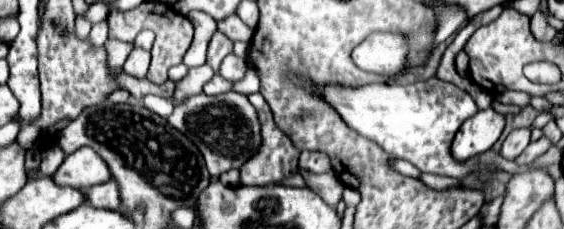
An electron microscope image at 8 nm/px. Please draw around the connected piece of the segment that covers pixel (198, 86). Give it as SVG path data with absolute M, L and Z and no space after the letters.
M202 64L198 68L190 68L188 76L178 82L178 90L174 92L174 102L184 100L186 96L202 92L202 86L214 78L214 70L210 64Z

